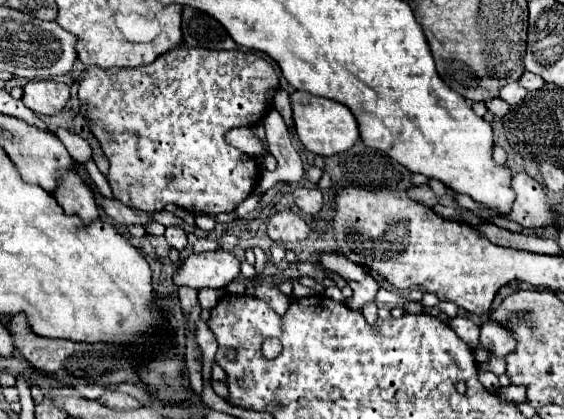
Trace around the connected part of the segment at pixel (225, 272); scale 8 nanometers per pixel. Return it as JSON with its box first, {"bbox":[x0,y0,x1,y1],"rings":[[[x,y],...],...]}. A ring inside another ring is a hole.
{"bbox":[175,250,241,288],"rings":[[[229,250],[191,254],[175,274],[177,286],[191,288],[225,288],[229,282],[237,280],[241,272],[241,260]]]}

